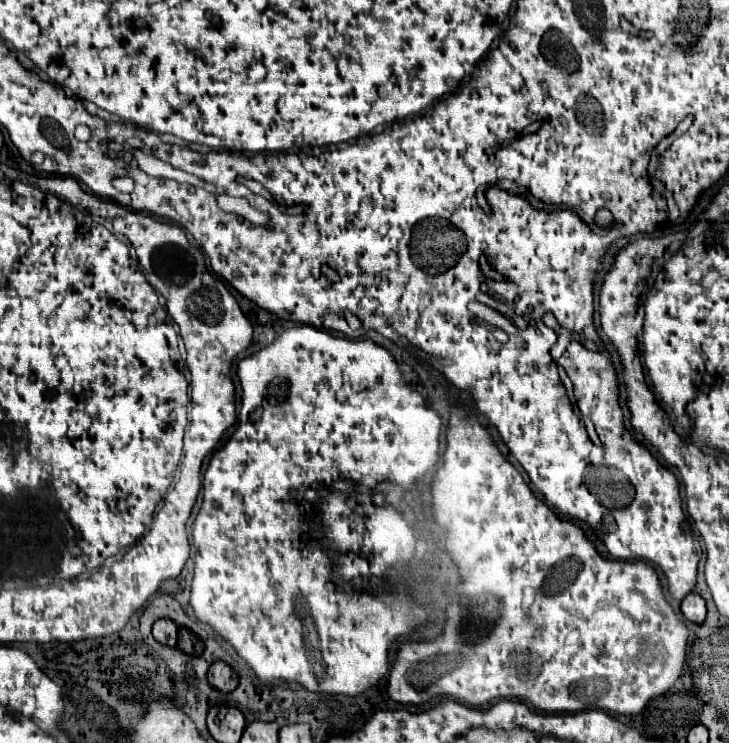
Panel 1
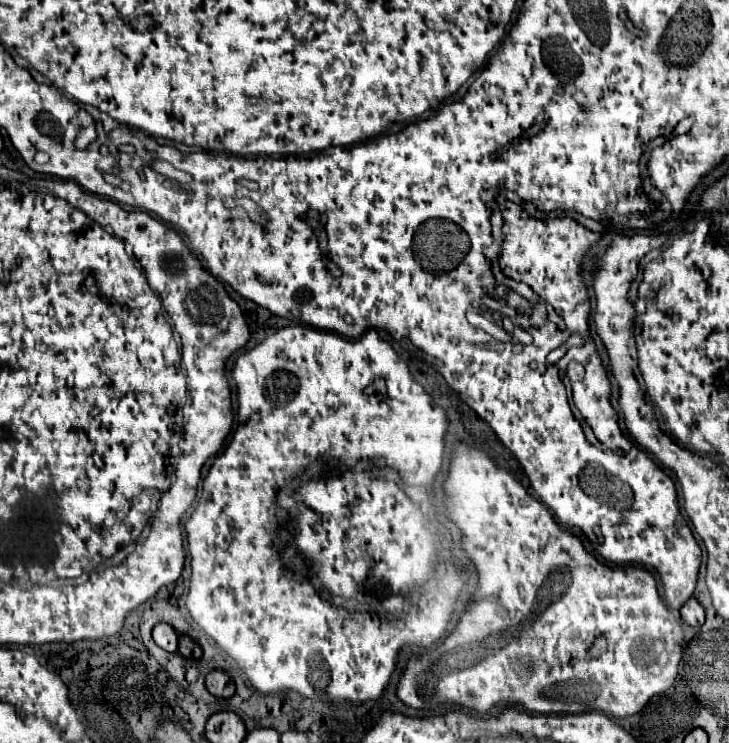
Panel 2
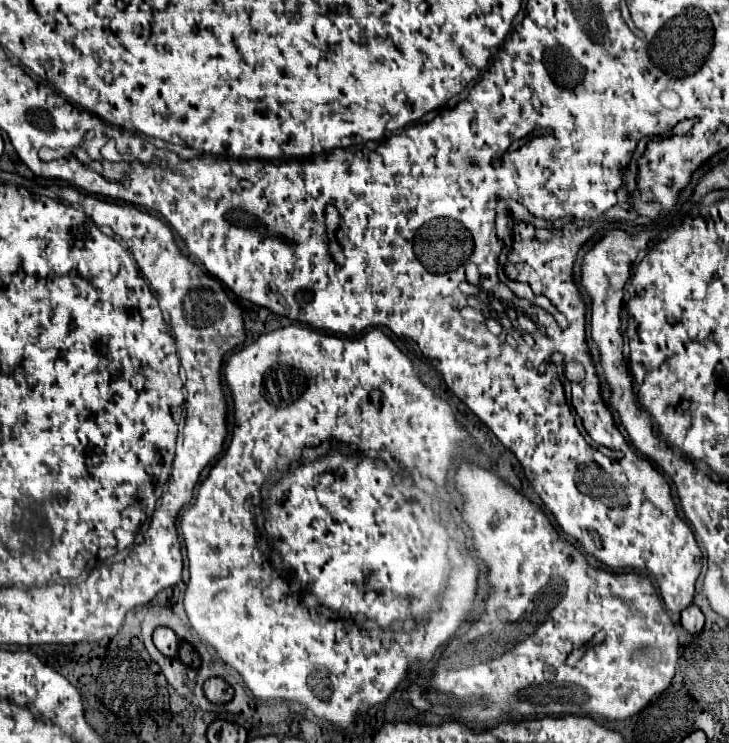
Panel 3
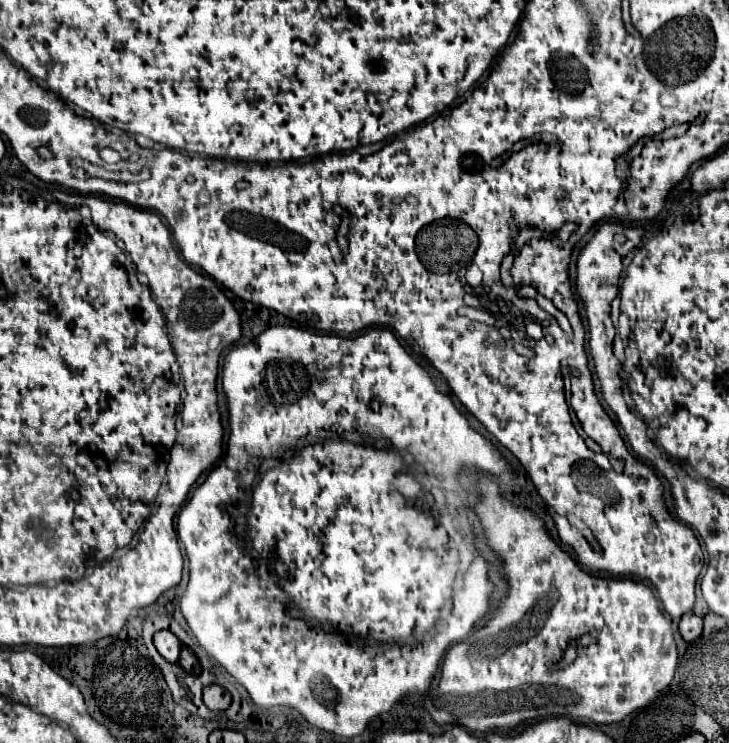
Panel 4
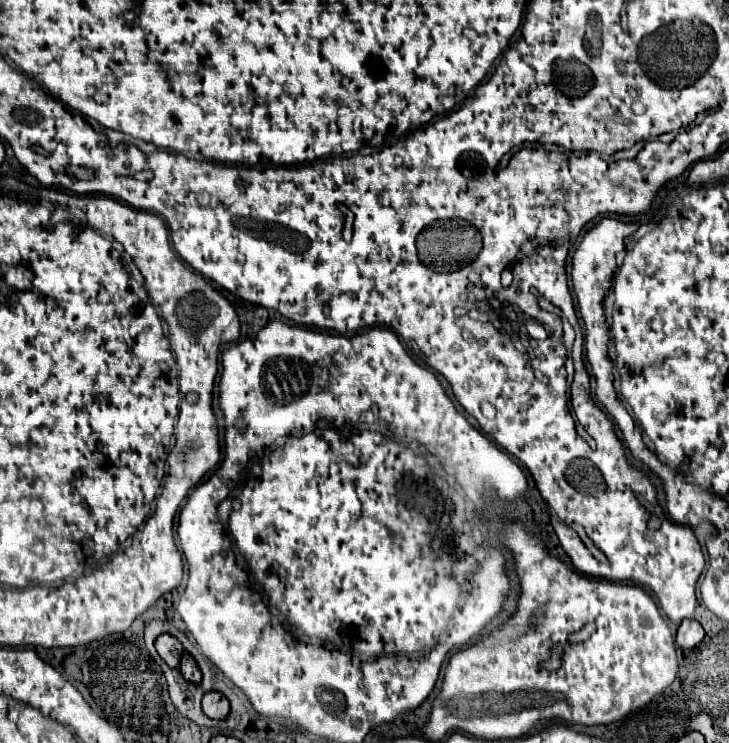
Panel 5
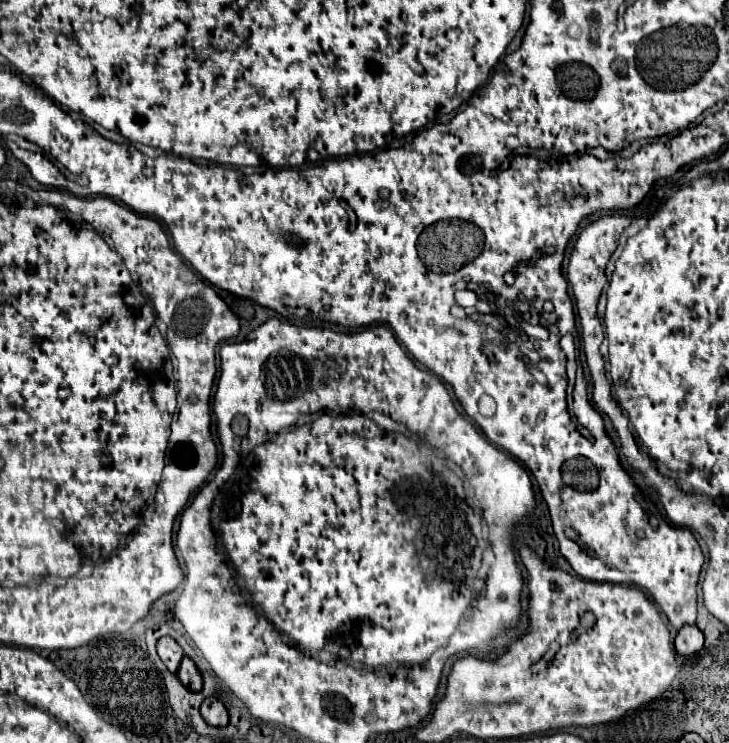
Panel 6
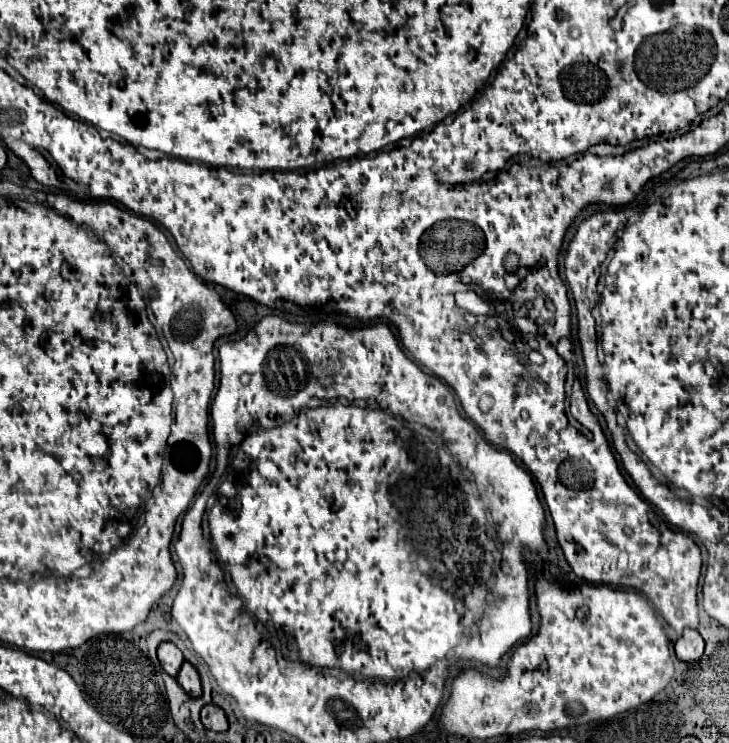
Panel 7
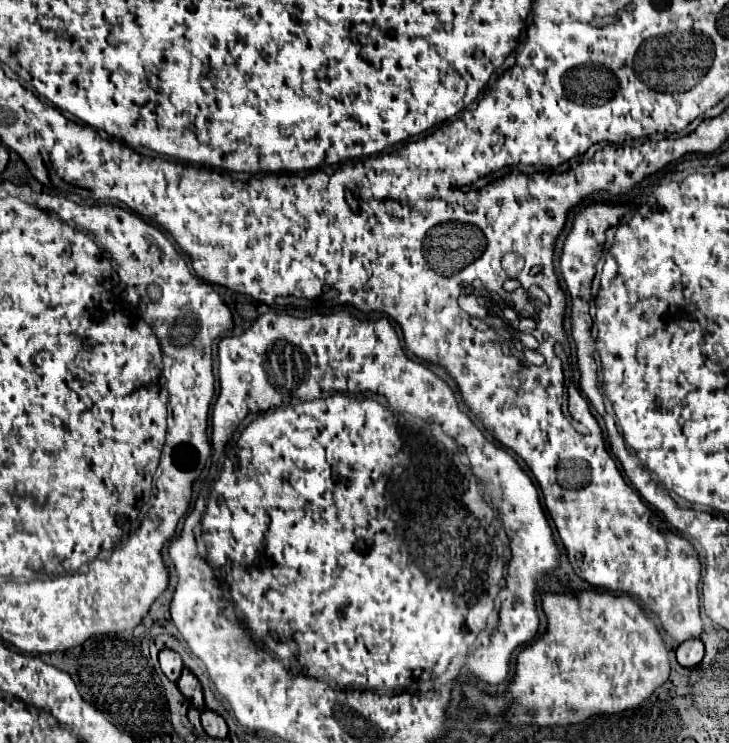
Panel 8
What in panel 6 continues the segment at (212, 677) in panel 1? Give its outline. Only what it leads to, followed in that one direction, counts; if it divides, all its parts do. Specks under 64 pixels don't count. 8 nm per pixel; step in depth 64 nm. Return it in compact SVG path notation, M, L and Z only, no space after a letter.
M208 698L202 704L202 718L212 726L226 726L228 724L228 710L220 698Z

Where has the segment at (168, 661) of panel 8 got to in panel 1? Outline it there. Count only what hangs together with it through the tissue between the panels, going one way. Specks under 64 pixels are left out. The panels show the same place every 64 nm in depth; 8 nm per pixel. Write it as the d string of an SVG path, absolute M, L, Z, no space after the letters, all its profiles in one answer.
M160 618L156 620L154 628L152 628L152 634L158 642L166 644L166 646L176 646L176 636L178 636L178 626L168 620L168 618Z

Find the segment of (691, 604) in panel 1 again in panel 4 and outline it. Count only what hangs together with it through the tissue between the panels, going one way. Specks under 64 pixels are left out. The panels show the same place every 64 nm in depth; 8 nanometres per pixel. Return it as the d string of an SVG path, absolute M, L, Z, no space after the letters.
M686 612L680 620L680 634L684 636L684 640L692 642L702 634L702 618L696 616L694 612Z

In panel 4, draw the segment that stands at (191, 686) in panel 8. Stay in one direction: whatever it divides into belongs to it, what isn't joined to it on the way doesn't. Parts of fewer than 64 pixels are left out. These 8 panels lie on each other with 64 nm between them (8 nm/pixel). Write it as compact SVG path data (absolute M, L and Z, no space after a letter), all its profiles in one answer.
M182 646L182 652L180 652L180 658L178 658L178 664L186 670L186 672L190 672L190 674L194 674L200 666L198 666L198 658L196 658L196 654L188 648L188 646Z

